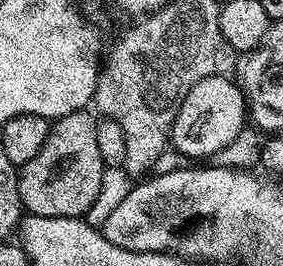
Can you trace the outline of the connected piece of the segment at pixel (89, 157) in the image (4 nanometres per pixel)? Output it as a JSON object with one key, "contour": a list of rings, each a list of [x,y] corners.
{"contour":[[[77,110],[73,114],[56,119],[50,125],[49,135],[43,148],[34,158],[27,160],[25,166],[20,167],[17,176],[21,204],[29,214],[44,218],[79,218],[95,204],[95,196],[99,196],[99,188],[103,184],[103,172],[106,168],[103,164],[103,156],[99,156],[99,140],[95,136],[97,123],[98,119],[92,118],[89,112]]]}

